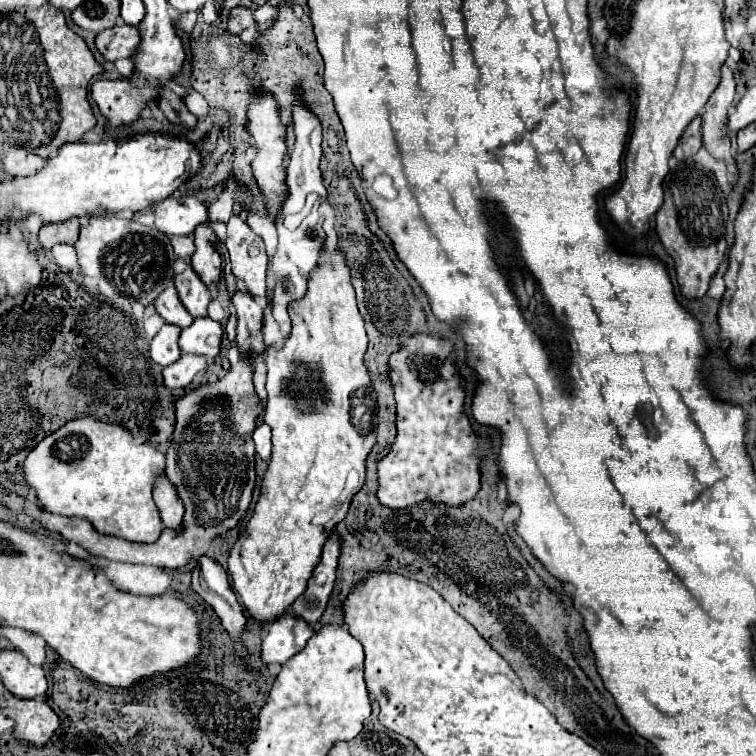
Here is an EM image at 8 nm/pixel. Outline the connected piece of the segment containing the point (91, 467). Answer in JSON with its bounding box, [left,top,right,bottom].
[23,417,165,543]

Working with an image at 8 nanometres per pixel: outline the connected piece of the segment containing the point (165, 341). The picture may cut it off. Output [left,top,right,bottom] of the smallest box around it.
[151,325,181,367]

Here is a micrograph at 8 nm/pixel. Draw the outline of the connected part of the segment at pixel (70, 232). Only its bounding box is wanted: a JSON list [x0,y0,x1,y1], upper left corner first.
[39,219,79,249]

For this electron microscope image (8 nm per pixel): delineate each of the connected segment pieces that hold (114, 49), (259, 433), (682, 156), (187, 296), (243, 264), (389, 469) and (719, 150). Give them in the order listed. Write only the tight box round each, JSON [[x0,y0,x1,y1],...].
[[97,25,139,61],[253,425,271,461],[675,117,701,161],[175,267,211,319],[225,215,267,297],[377,335,491,509],[703,65,739,187]]

